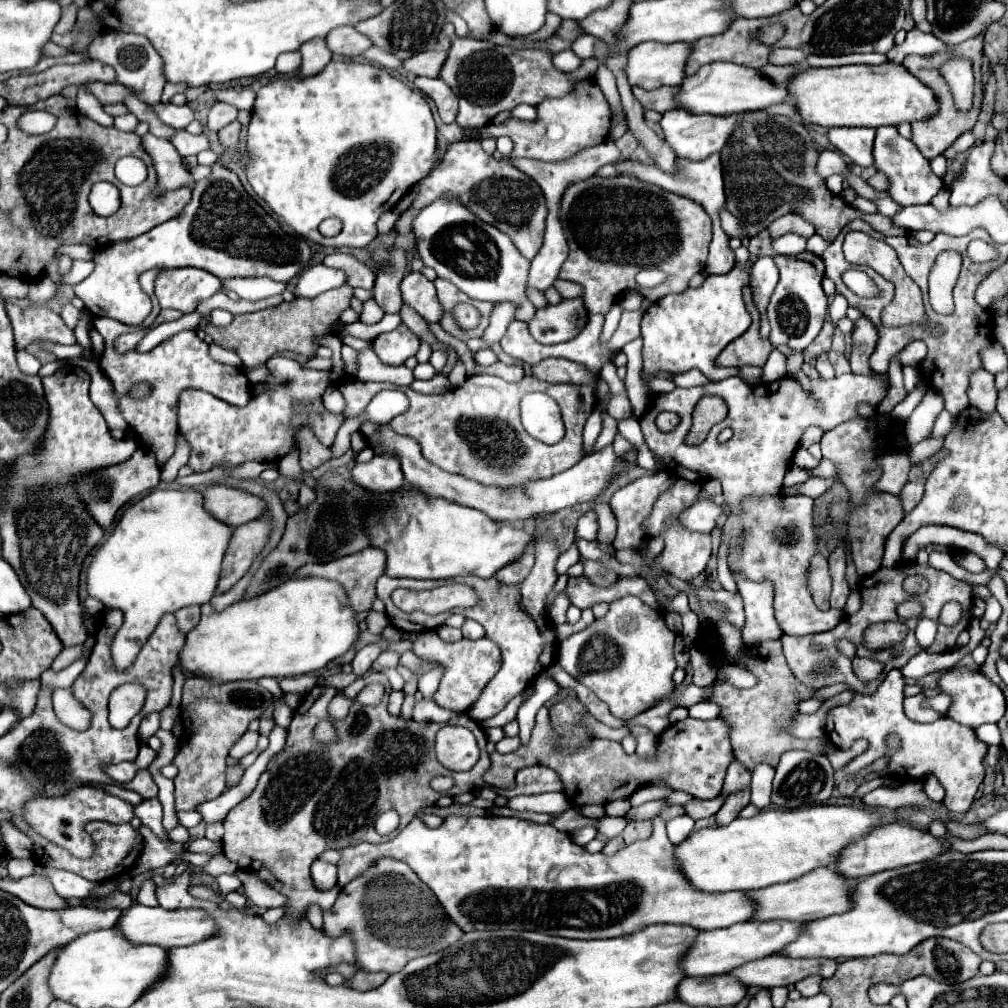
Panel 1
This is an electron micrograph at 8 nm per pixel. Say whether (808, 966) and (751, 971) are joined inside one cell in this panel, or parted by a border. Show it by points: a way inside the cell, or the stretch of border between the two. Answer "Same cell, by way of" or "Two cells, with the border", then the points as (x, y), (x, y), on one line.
Same cell, by way of (755, 975)

